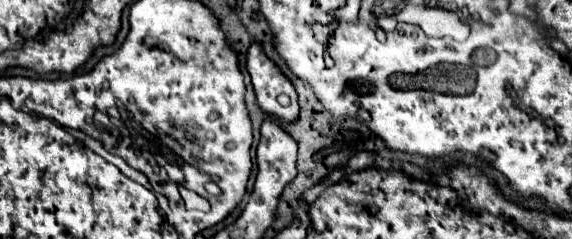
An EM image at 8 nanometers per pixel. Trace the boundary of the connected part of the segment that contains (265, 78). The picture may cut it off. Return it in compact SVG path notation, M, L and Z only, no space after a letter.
M253 44L247 52L247 72L251 74L257 106L281 122L295 122L299 114L297 92L257 44Z

